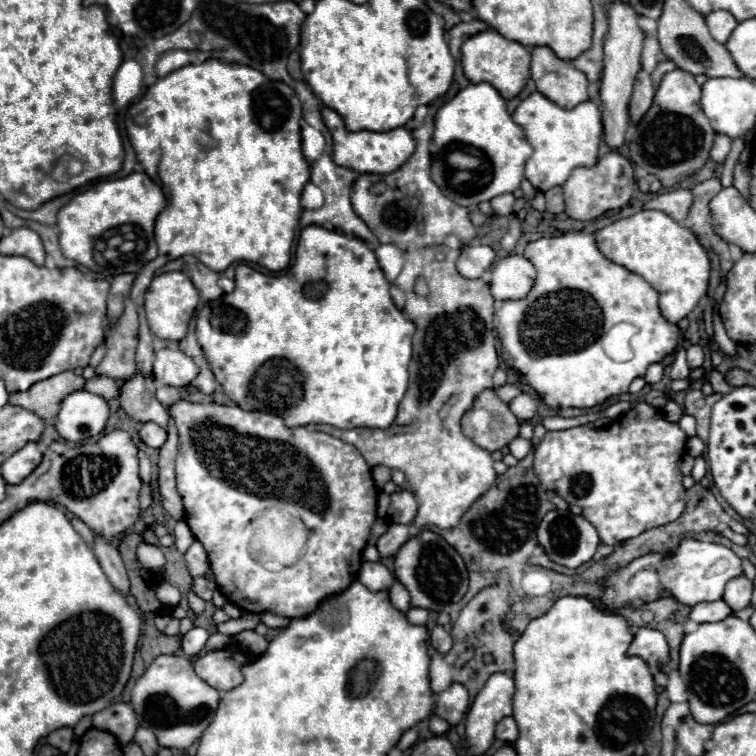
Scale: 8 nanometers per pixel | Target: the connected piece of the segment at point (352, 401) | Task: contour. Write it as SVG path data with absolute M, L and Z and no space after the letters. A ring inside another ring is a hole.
M307 226L303 228L297 240L295 263L283 274L269 276L263 272L257 272L249 268L247 264L239 264L235 270L235 290L231 294L225 294L213 302L209 302L197 316L197 340L207 356L207 362L211 364L211 370L217 378L217 382L223 386L223 392L229 400L233 400L243 410L261 410L277 414L285 420L287 426L307 426L307 424L331 424L337 428L387 428L393 424L397 416L397 406L407 390L407 366L412 359L412 338L415 334L415 324L405 316L403 310L397 310L397 306L391 300L391 284L387 282L383 270L379 268L379 262L373 254L373 250L367 248L367 244L357 237L345 236L335 230L325 230L321 226Z

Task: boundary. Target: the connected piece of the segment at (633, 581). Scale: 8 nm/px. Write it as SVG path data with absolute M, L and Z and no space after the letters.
M685 538L685 544L679 544L675 554L669 558L661 554L647 554L607 576L603 580L603 604L607 604L609 608L619 608L623 604L641 606L643 602L671 594L679 602L695 606L699 602L713 602L723 598L725 584L741 574L741 560L729 548Z

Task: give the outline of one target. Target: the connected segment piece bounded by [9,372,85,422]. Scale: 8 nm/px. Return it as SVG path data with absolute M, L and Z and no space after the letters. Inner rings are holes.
M61 372L57 376L41 380L39 384L33 384L27 392L13 392L9 396L9 404L35 412L39 418L49 422L57 416L63 398L75 390L81 390L83 384L83 376L75 376L73 372Z

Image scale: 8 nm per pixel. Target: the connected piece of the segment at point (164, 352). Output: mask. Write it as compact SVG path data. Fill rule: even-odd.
M161 348L155 354L153 376L161 386L187 386L199 374L199 366L183 352Z

